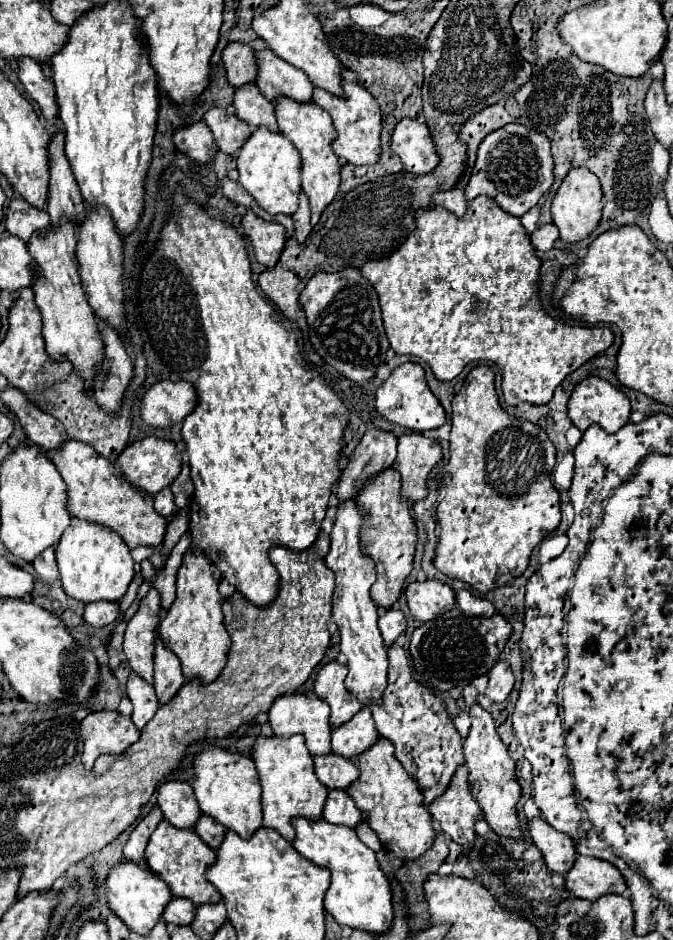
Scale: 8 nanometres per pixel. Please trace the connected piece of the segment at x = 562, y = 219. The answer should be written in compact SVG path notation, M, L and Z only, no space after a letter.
M570 168L568 176L564 176L554 200L552 200L552 222L560 230L560 238L564 242L578 242L586 238L600 222L602 214L602 190L598 178L588 168Z

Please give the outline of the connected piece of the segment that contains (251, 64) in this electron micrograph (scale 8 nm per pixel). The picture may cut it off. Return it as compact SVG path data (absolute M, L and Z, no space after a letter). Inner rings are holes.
M230 42L222 50L222 62L226 68L228 82L238 88L240 84L254 82L256 78L256 56L248 44Z

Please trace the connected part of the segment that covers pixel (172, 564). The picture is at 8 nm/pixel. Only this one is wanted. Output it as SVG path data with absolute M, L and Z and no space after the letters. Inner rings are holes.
M186 532L180 542L174 546L172 554L168 556L166 560L166 566L164 570L154 570L152 568L152 562L150 560L142 560L140 562L140 568L142 568L142 576L146 582L150 582L162 596L162 608L168 610L170 604L174 602L174 596L176 596L176 572L182 564L182 556L186 552L186 548L190 546L190 532Z

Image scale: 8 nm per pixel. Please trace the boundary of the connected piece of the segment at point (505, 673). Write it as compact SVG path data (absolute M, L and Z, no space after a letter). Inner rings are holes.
M498 660L492 670L488 672L488 678L490 678L490 686L486 690L486 696L490 702L504 702L510 692L512 692L512 686L514 686L514 674L512 674L512 668L508 662L504 660Z

